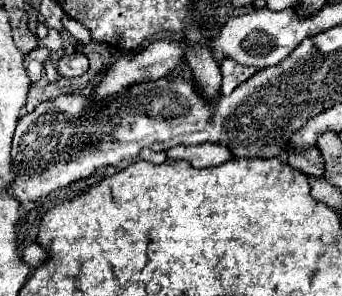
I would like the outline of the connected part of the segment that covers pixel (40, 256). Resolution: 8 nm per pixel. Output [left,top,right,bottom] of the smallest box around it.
[23,243,47,265]

